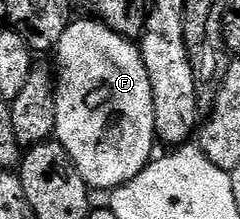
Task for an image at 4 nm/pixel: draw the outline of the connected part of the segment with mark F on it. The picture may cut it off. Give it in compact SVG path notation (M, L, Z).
M84 16L78 20L70 21L67 32L63 32L63 36L59 40L55 51L57 57L57 70L55 69L55 128L53 129L56 141L60 142L61 147L68 152L71 160L75 164L75 168L79 172L79 176L83 176L83 180L94 191L105 190L104 192L112 192L118 186L125 186L135 176L139 176L139 172L143 172L143 168L149 165L154 157L155 139L155 104L153 103L153 93L151 92L151 80L147 76L147 68L141 59L141 51L130 39L119 36L111 28L107 28L102 22L94 20L92 17Z

